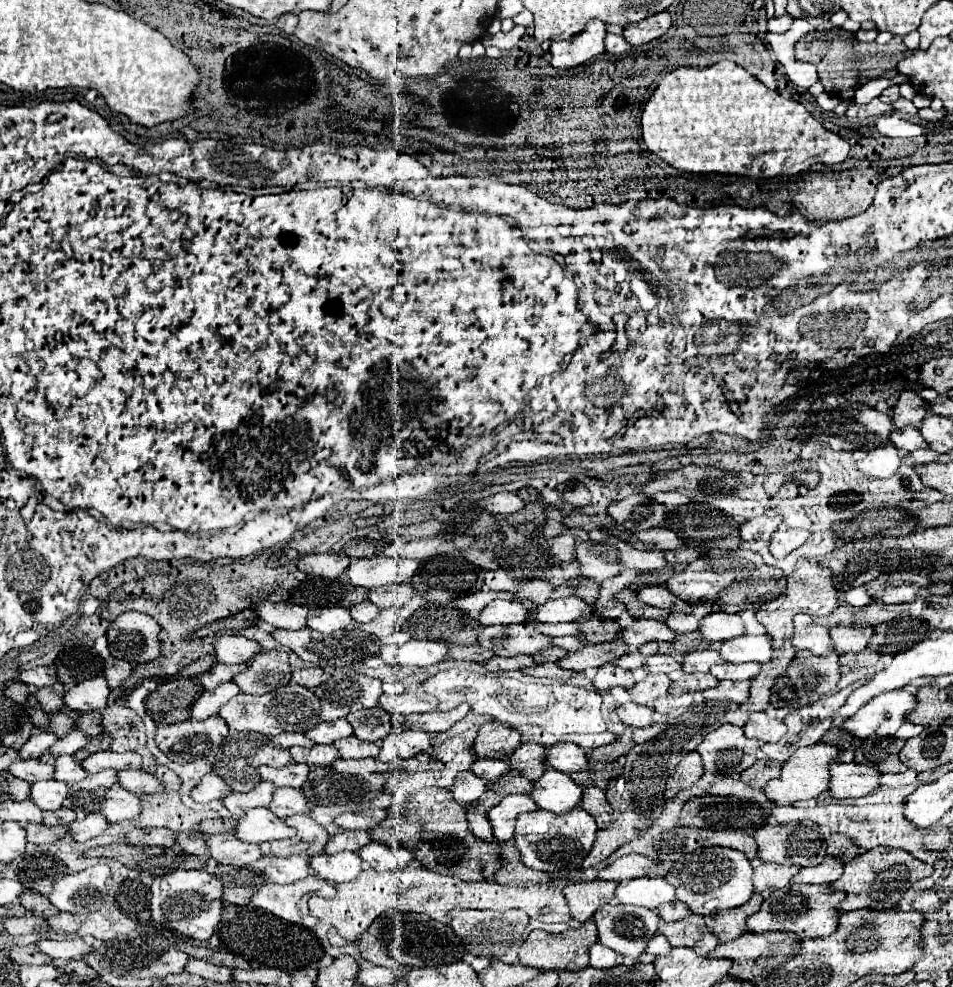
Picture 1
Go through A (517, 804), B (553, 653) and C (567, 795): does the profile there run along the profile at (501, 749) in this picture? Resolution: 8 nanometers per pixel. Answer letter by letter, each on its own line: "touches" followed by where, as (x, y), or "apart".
A: apart
B: apart
C: apart

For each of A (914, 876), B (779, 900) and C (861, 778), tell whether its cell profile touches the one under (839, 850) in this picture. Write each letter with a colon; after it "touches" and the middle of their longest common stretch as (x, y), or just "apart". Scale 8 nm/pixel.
A: touches (851, 858)
B: apart
C: apart

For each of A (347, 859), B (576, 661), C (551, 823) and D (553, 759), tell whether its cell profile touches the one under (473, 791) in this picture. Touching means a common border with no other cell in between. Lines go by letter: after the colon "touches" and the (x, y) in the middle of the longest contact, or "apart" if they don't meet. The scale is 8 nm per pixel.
A: apart
B: apart
C: apart
D: apart

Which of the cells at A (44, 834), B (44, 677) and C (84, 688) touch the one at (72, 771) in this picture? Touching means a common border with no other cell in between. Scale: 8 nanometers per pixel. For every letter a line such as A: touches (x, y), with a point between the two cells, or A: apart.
A: apart
B: apart
C: apart

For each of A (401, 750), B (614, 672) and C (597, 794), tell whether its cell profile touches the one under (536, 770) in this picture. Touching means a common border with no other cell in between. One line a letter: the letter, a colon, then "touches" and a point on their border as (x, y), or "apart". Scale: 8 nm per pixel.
A: apart
B: apart
C: apart

